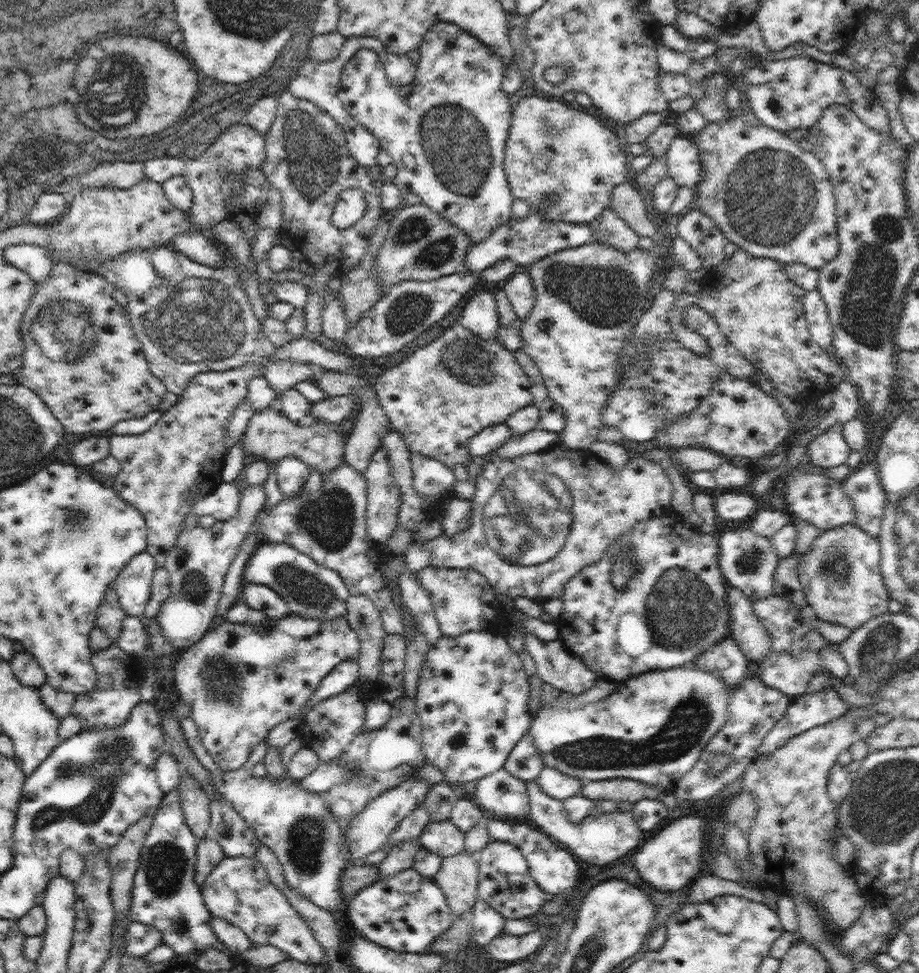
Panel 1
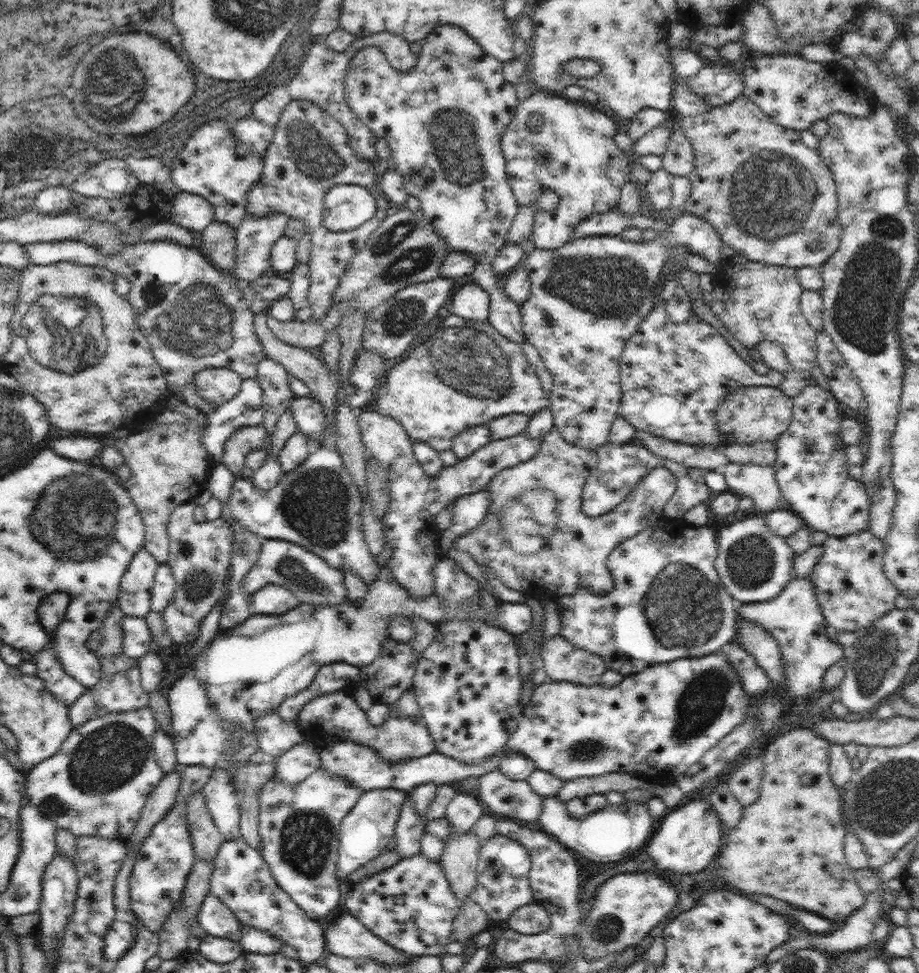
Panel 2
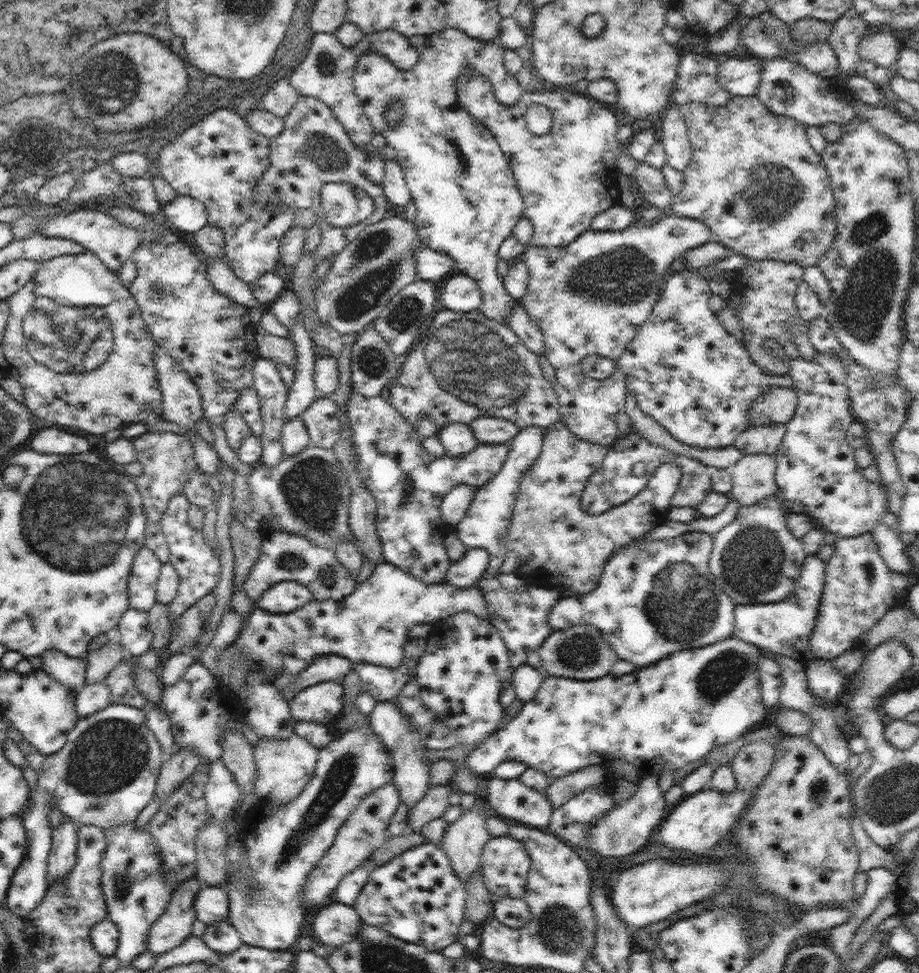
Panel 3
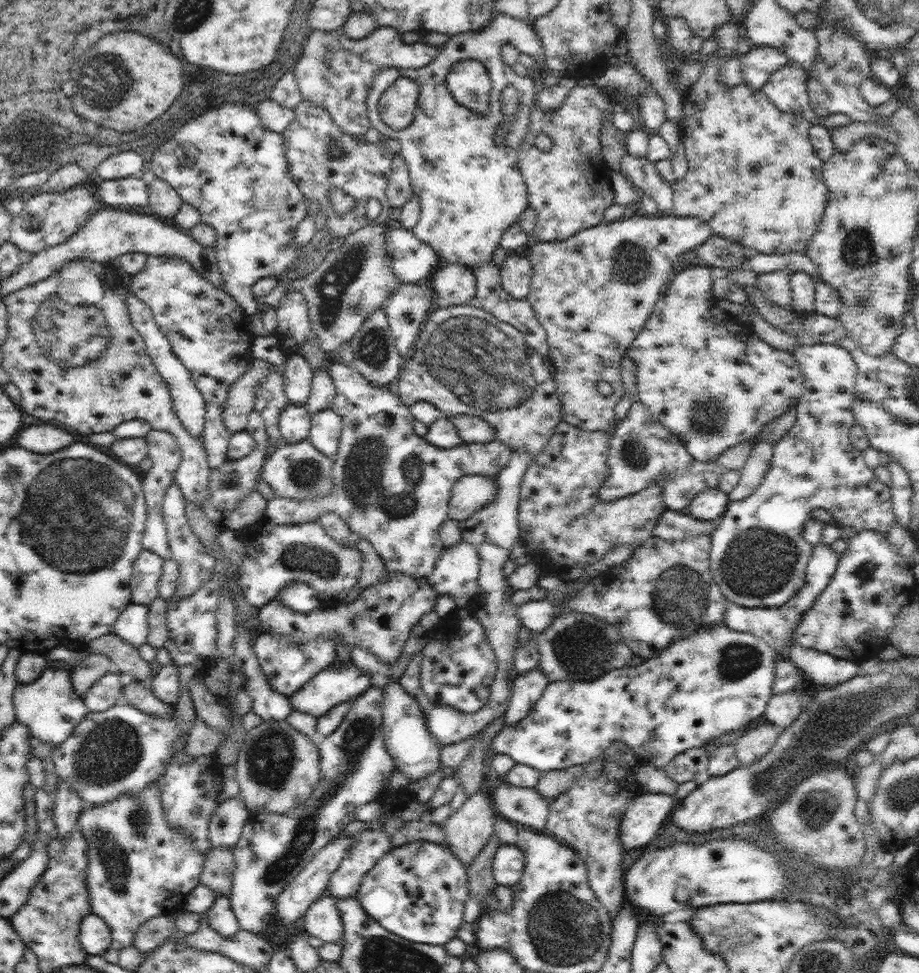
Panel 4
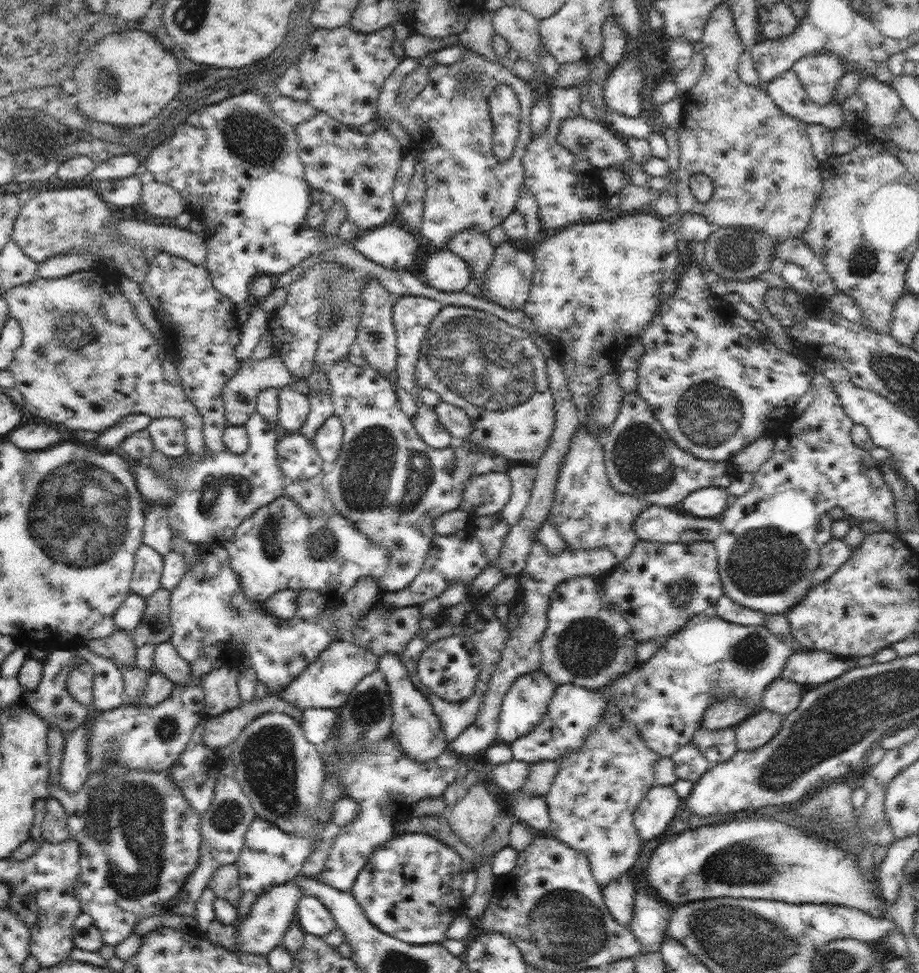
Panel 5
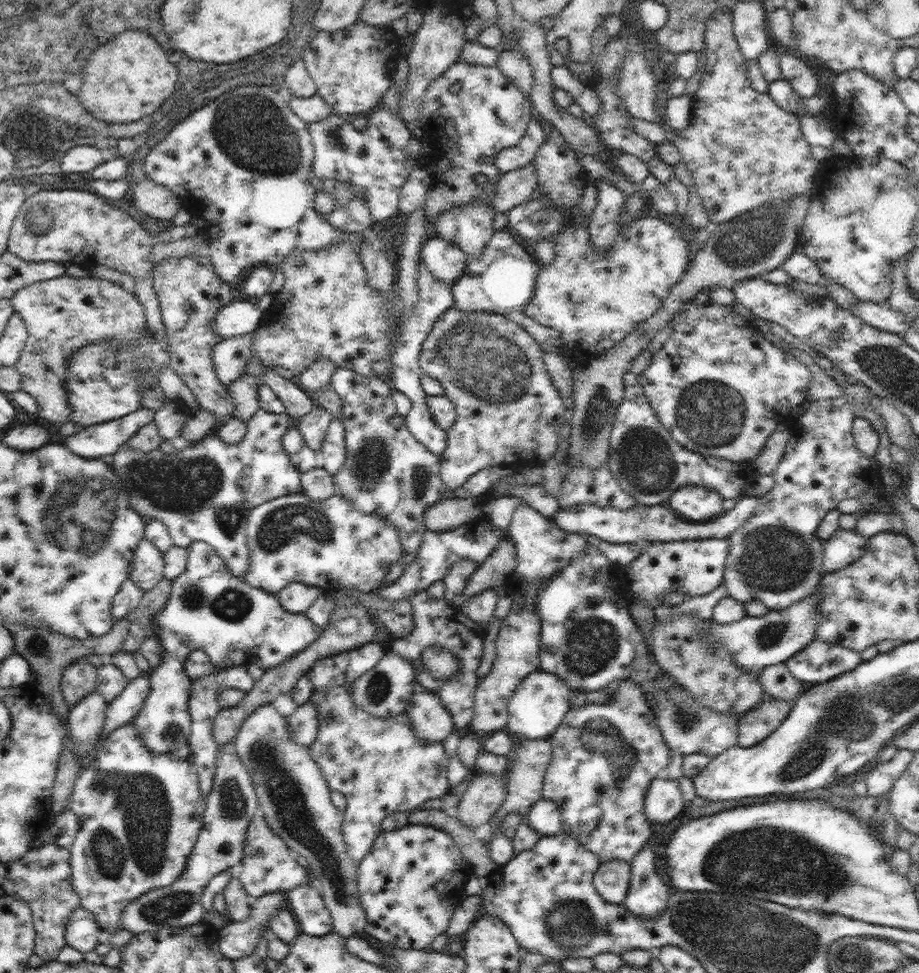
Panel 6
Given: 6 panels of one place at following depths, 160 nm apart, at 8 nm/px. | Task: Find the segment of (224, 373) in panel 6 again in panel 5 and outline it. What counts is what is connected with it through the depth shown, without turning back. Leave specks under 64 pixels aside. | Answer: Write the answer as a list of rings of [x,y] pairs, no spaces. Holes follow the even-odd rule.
[[[262,307],[255,308],[252,311],[252,315],[241,325],[242,334],[240,344],[235,348],[239,364],[252,356],[254,348],[260,342],[260,336],[269,331],[270,317],[271,313],[264,311]]]

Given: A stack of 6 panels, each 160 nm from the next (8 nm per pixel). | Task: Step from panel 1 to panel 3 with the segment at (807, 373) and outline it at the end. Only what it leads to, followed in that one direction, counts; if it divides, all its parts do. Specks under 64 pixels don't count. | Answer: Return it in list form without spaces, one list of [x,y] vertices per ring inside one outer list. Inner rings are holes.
[[[749,259],[743,267],[734,270],[732,293],[740,296],[739,303],[733,308],[739,318],[743,332],[743,343],[750,358],[766,374],[786,374],[788,365],[771,355],[769,343],[772,340],[783,346],[786,357],[800,357],[797,344],[793,341],[793,330],[807,334],[809,324],[799,314],[795,303],[798,285],[803,282],[805,269],[796,263],[772,259]]]

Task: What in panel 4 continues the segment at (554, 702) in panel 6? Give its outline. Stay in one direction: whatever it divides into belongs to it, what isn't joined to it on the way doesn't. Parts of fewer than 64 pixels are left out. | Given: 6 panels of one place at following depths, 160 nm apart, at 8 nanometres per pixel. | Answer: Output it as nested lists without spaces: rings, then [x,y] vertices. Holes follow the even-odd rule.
[[[540,669],[529,670],[512,682],[509,707],[504,714],[505,726],[520,722],[544,694],[549,681]]]

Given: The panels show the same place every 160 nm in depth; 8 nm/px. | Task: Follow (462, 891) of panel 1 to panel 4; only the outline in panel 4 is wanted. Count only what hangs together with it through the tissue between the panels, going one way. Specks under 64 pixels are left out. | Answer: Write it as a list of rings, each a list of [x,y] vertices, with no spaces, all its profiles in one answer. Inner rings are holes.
[[[480,790],[475,792],[448,817],[443,828],[445,845],[464,866],[470,866],[495,834],[494,823],[498,817],[492,797]]]

